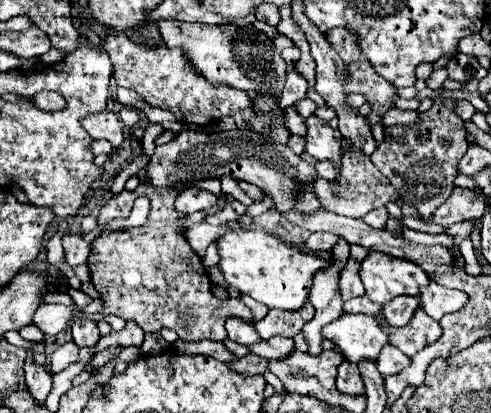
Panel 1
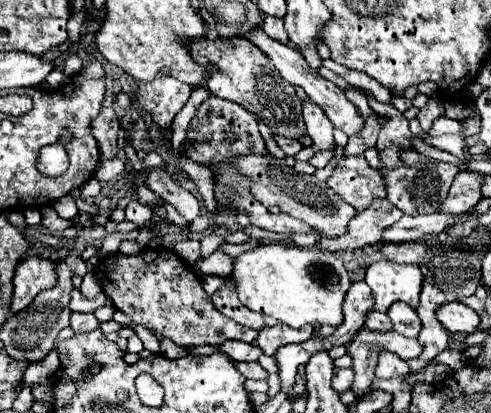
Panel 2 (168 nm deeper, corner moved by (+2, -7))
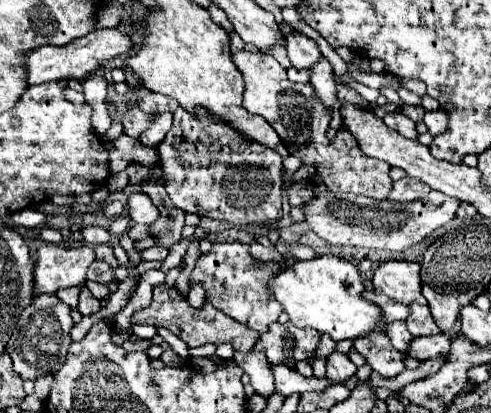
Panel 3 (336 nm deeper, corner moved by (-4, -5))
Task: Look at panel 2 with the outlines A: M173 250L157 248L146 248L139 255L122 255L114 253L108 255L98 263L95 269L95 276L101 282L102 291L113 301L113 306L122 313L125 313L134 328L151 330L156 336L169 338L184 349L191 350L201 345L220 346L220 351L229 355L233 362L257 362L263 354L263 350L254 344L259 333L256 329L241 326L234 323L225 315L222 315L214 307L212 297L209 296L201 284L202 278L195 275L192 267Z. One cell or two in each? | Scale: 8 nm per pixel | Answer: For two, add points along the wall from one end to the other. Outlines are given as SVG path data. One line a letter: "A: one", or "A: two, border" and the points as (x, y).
A: two, border (253, 344), (242, 340), (228, 339), (219, 345)

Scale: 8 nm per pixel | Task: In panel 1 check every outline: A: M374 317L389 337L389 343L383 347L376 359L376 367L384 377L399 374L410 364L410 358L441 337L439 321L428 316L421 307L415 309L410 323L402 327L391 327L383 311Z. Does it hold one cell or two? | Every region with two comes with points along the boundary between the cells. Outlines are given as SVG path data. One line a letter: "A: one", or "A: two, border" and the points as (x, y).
A: two, border (389, 343), (400, 349), (409, 359)

